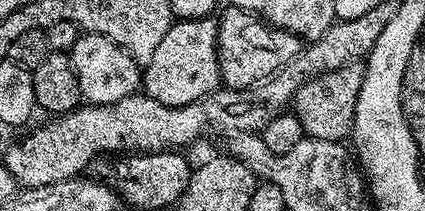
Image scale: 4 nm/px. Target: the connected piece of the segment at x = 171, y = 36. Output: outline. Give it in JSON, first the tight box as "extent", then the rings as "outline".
{"extent":[141,16,220,106],"outline":[[[211,16],[196,20],[176,19],[161,38],[157,50],[145,62],[141,72],[142,91],[165,106],[185,106],[208,96],[220,87],[219,59],[217,58],[218,23]]]}

